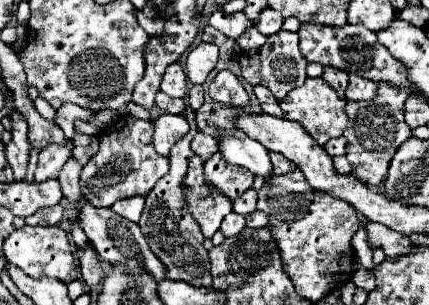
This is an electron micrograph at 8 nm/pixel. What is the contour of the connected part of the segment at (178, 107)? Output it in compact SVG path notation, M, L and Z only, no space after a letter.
M157 93L157 99L155 99L155 105L157 107L161 107L165 113L183 113L185 111L185 101L181 101L181 99L173 99L173 97L169 97L169 95L165 95L165 93Z

